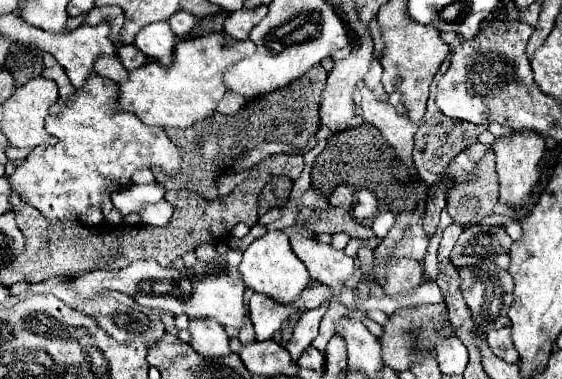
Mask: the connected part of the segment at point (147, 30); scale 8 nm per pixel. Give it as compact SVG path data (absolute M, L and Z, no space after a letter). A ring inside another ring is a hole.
M162 20L162 22L152 22L152 24L144 26L138 32L134 44L148 58L154 58L160 64L168 64L170 66L172 64L172 56L174 56L176 42L178 42L178 38L170 30L170 24L166 20Z

